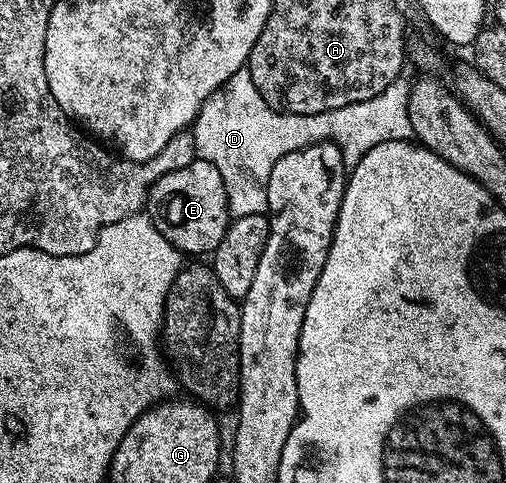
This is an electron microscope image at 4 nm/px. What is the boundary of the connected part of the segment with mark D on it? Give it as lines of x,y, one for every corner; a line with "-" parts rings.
248,68
235,71
227,83
223,83
203,103
197,120
191,126
195,139
195,147
200,160
211,163
215,171
223,177
223,187
227,191
229,212
233,217
265,213
268,210
267,183
271,179
271,167
283,159
283,155
291,155
291,151
314,145
320,141
331,141
339,147
346,167
352,167
371,151
371,147
379,147
384,141
407,141
413,137
413,128
409,118
409,85
398,79
379,95
369,101
351,103
347,107
339,107
322,113
287,113
280,109
272,109
265,102
263,95
255,87

